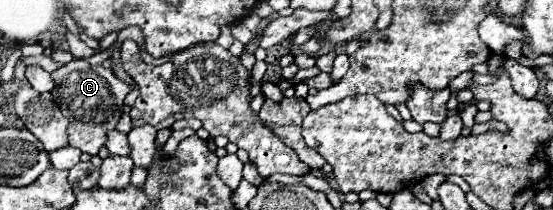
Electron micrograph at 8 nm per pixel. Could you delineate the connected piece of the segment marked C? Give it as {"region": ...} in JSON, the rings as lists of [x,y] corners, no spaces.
{"region":[[[74,59],[66,63],[64,67],[56,69],[52,73],[54,79],[54,89],[52,97],[56,105],[62,109],[62,115],[68,117],[68,143],[72,147],[78,147],[84,153],[96,155],[98,149],[106,141],[106,131],[114,129],[120,115],[122,115],[122,105],[124,97],[128,95],[130,87],[126,83],[120,83],[114,79],[110,69],[104,69],[101,64],[90,65],[82,59]]]}

